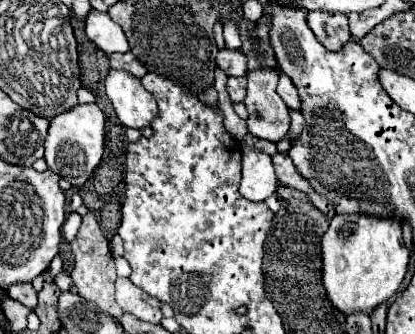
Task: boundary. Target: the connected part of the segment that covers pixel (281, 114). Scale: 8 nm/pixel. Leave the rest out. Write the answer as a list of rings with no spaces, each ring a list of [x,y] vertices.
[[[259,69],[247,73],[247,97],[245,97],[245,107],[249,111],[249,119],[247,119],[249,133],[253,137],[273,141],[273,143],[277,143],[289,131],[289,123],[291,123],[289,109],[285,107],[285,103],[281,103],[281,97],[275,91],[277,79],[279,73],[275,69]]]

